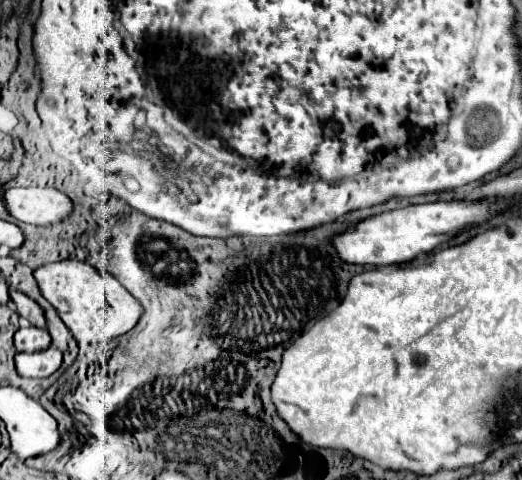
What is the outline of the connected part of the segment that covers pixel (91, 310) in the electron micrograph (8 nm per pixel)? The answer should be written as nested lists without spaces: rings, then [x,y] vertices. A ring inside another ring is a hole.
[[[69,259],[47,263],[35,269],[33,277],[41,289],[41,295],[55,307],[57,315],[69,327],[77,343],[99,343],[103,339],[109,341],[113,337],[119,337],[125,331],[131,331],[143,313],[139,301],[129,295],[123,285],[113,281],[111,275],[103,277],[99,271],[83,261]],[[71,277],[77,281],[77,289],[71,287]]]

